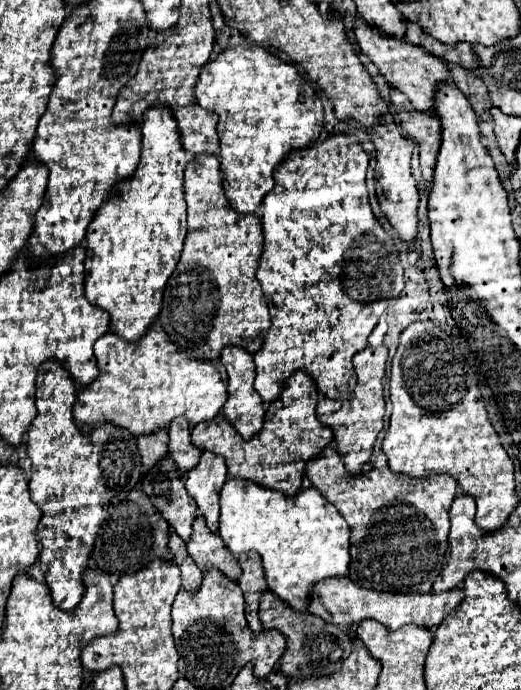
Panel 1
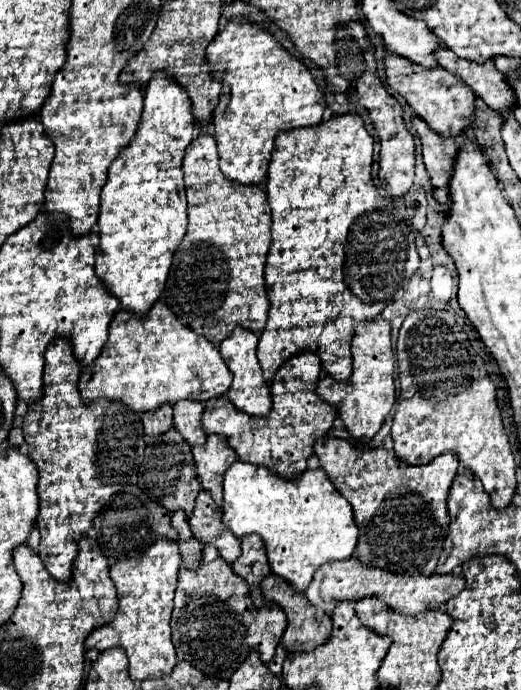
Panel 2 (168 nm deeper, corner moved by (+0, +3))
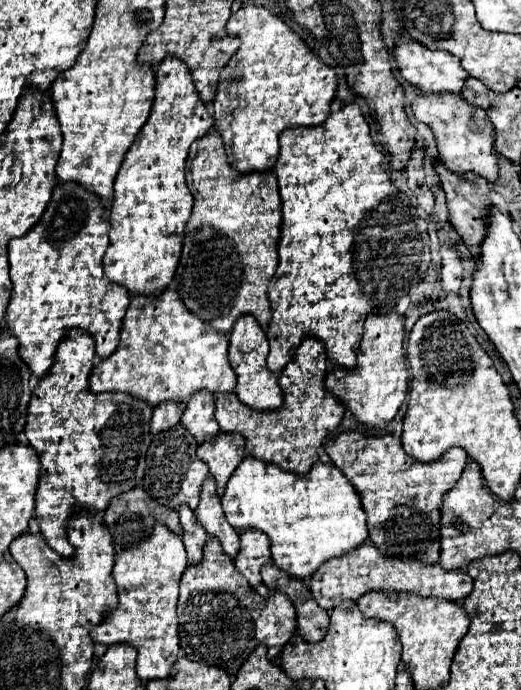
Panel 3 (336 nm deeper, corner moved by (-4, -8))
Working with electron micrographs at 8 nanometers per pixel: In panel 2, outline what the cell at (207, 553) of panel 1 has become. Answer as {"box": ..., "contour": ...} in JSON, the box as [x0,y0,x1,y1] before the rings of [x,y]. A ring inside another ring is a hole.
{"box":[189,490,239,564],"contour":[[[201,490],[197,496],[197,506],[189,518],[189,526],[193,536],[205,546],[213,544],[227,564],[233,564],[239,556],[239,540],[221,524],[221,510],[209,496],[209,492]]]}

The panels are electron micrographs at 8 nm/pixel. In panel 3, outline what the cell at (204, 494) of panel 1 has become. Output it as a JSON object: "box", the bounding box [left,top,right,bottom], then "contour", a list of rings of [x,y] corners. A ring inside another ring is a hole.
{"box":[197,433,245,495],"contour":[[[217,433],[213,439],[205,439],[205,443],[199,445],[197,455],[209,465],[217,481],[217,493],[223,495],[229,477],[245,459],[245,437],[239,433]]]}

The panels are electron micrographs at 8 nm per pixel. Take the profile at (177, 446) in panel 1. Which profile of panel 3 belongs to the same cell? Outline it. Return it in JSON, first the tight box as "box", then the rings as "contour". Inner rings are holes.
{"box":[181,391,219,443],"contour":[[[197,391],[193,399],[189,399],[187,409],[181,417],[181,423],[187,431],[193,433],[193,437],[203,443],[203,439],[209,433],[219,431],[219,425],[215,421],[215,395],[209,395],[209,391]]]}

